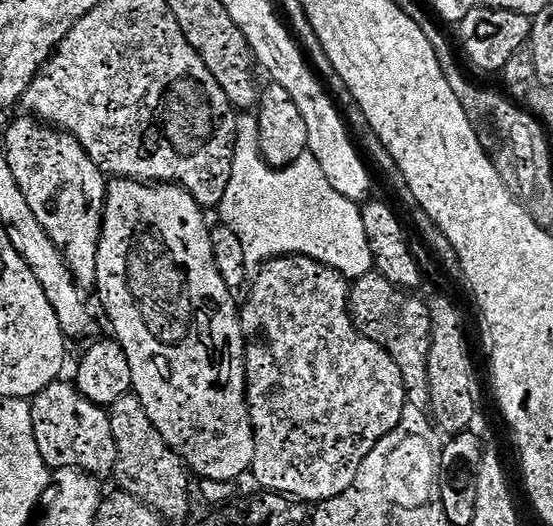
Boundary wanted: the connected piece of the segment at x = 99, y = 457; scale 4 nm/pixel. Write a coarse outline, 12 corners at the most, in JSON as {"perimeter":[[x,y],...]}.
{"perimeter":[[65,379],[32,398],[37,454],[50,470],[112,474],[108,412]]}

